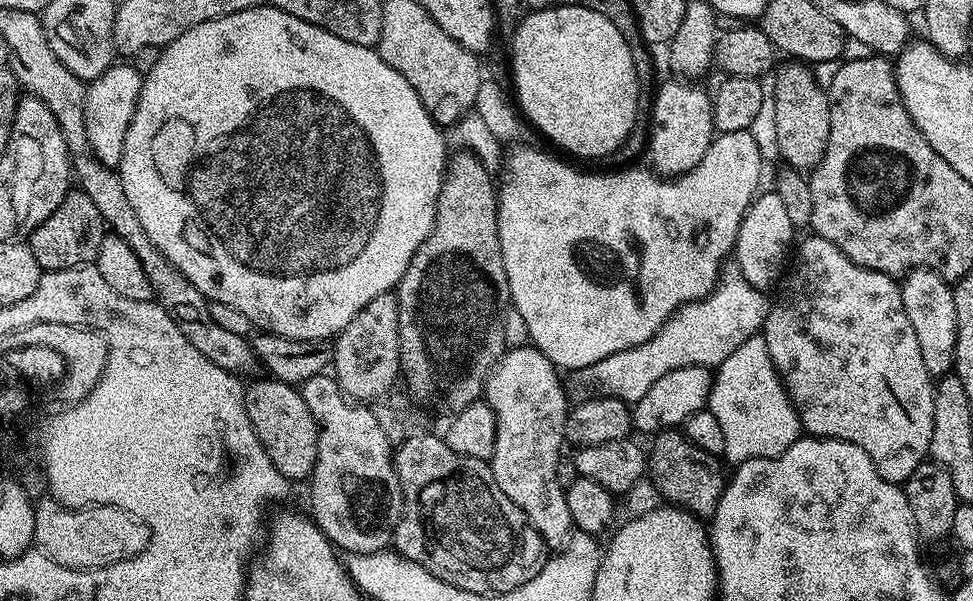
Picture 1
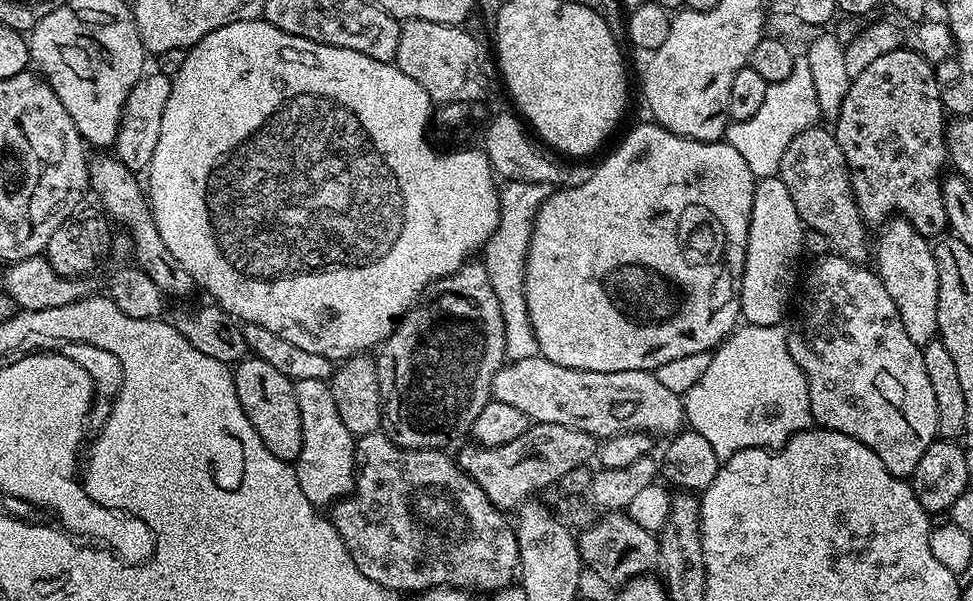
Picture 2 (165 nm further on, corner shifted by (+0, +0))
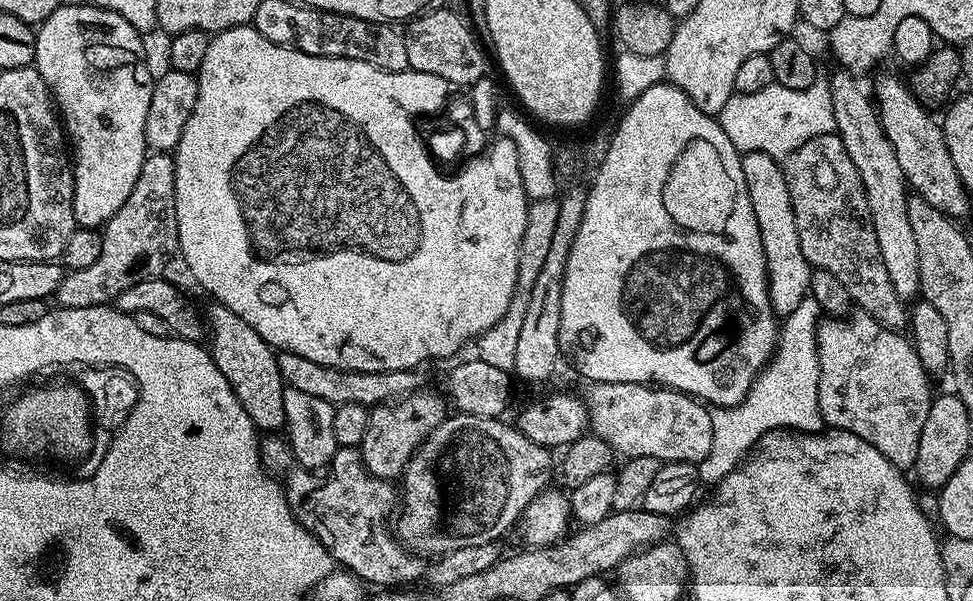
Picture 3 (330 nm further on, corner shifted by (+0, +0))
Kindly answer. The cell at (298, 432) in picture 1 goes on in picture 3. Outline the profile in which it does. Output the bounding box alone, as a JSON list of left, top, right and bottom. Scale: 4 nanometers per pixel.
[206,302,286,434]

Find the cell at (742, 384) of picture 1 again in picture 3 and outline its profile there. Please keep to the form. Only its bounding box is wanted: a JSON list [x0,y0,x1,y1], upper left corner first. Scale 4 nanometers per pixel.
[700,295,825,486]

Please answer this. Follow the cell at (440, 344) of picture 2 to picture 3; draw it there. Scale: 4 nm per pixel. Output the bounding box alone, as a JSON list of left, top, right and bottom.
[359,391,449,481]

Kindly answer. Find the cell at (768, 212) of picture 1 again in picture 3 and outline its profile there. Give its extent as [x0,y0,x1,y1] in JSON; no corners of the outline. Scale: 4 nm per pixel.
[742,153,813,318]

